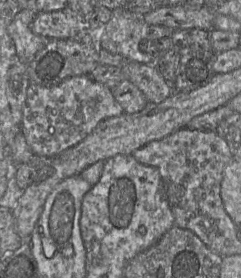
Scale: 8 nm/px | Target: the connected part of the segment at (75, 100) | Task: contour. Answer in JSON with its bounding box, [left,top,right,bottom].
[21,75,123,159]

